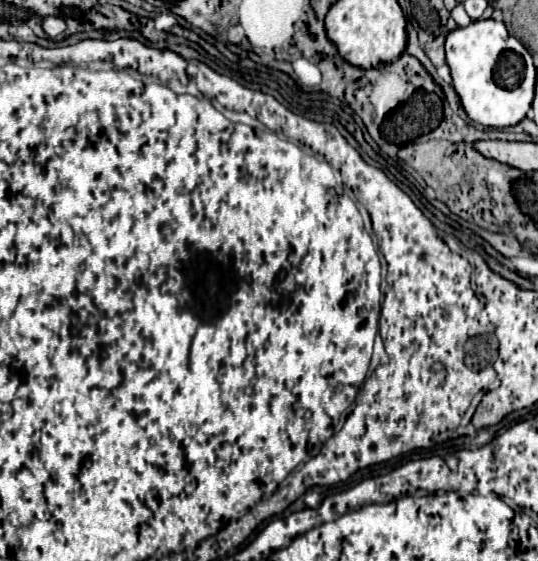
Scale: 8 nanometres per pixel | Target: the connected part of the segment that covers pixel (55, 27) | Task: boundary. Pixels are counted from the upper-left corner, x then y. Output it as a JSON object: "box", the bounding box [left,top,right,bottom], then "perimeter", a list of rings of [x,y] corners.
{"box":[41,16,65,38],"perimeter":[[[43,16],[41,26],[49,34],[49,38],[55,38],[65,30],[65,20],[61,16]]]}

